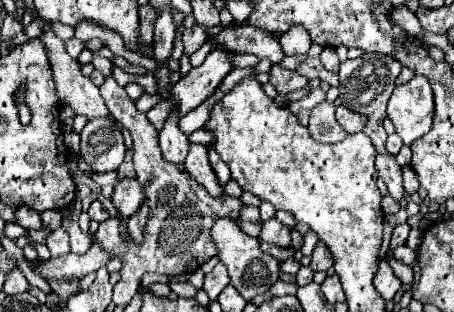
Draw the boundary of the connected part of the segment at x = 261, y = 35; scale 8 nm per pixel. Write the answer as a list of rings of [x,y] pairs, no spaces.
[[[227,24],[223,30],[211,38],[211,42],[225,46],[231,52],[249,52],[259,58],[269,60],[271,64],[281,64],[285,58],[281,44],[275,34],[263,32],[249,24]]]

